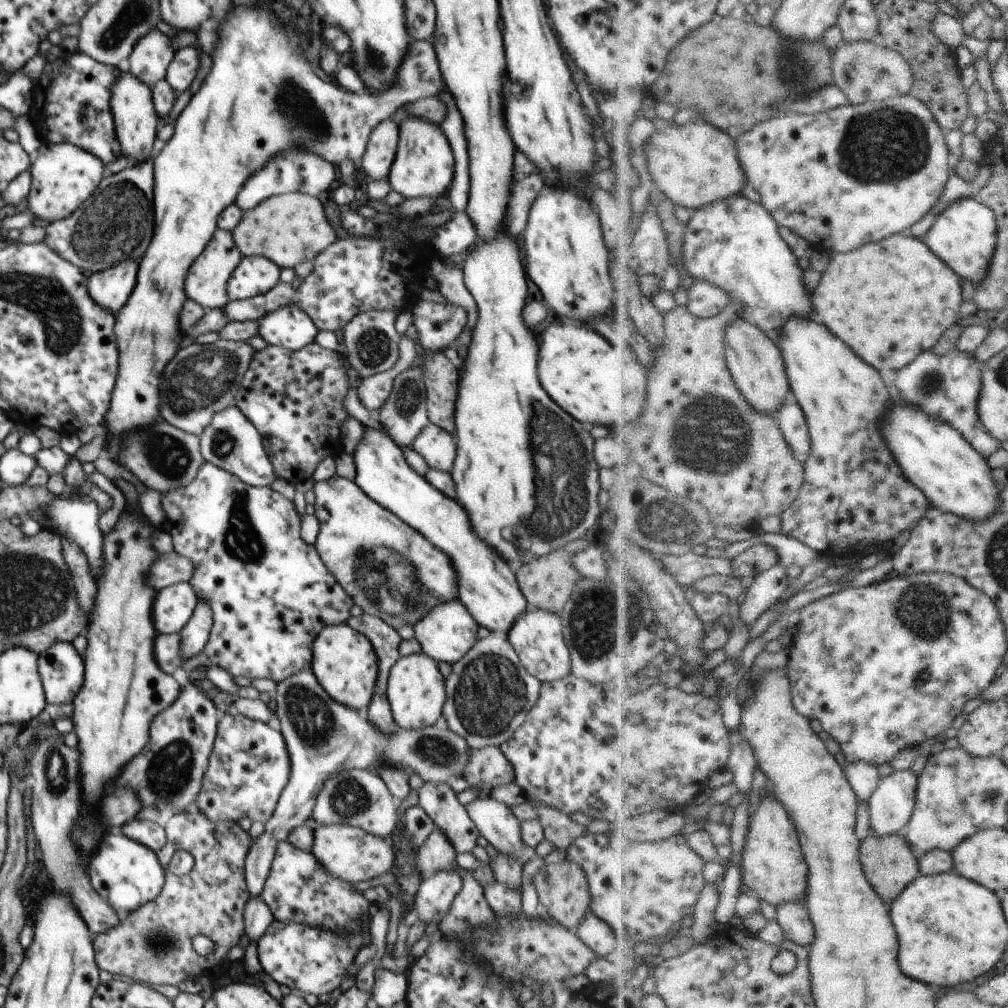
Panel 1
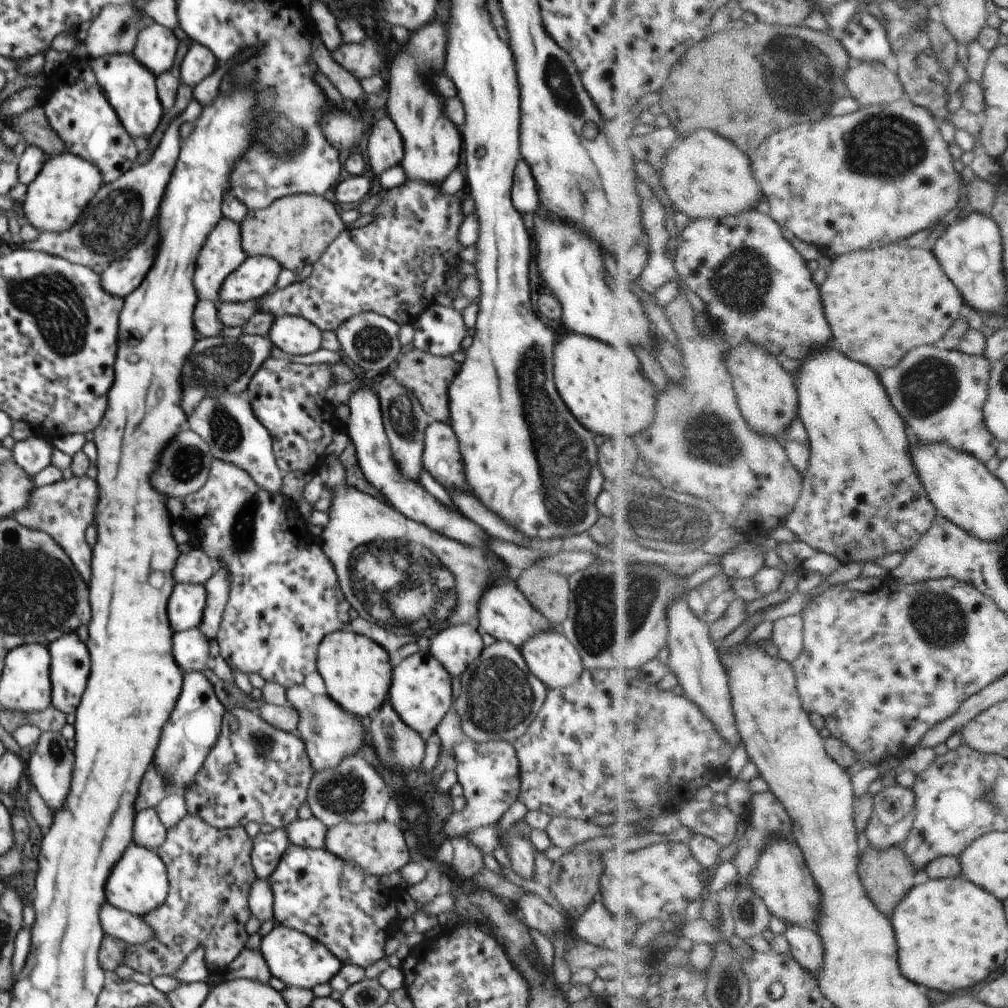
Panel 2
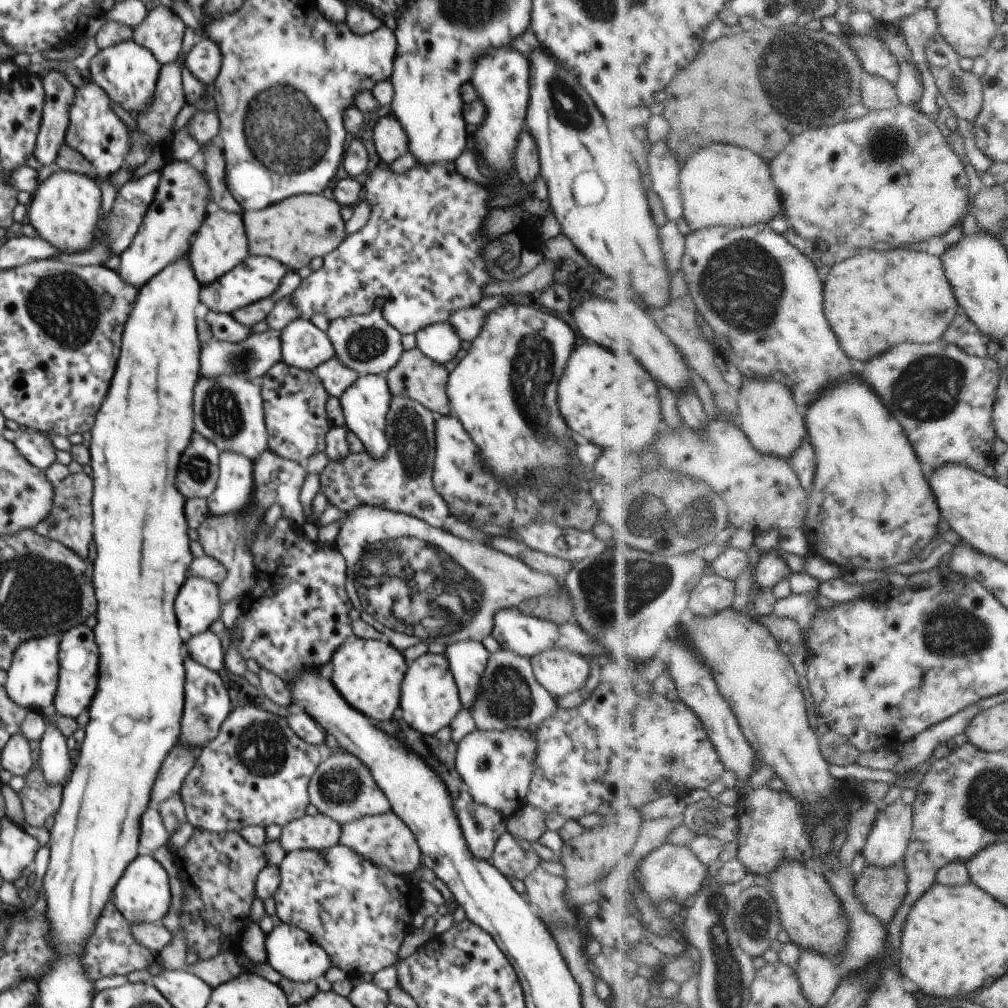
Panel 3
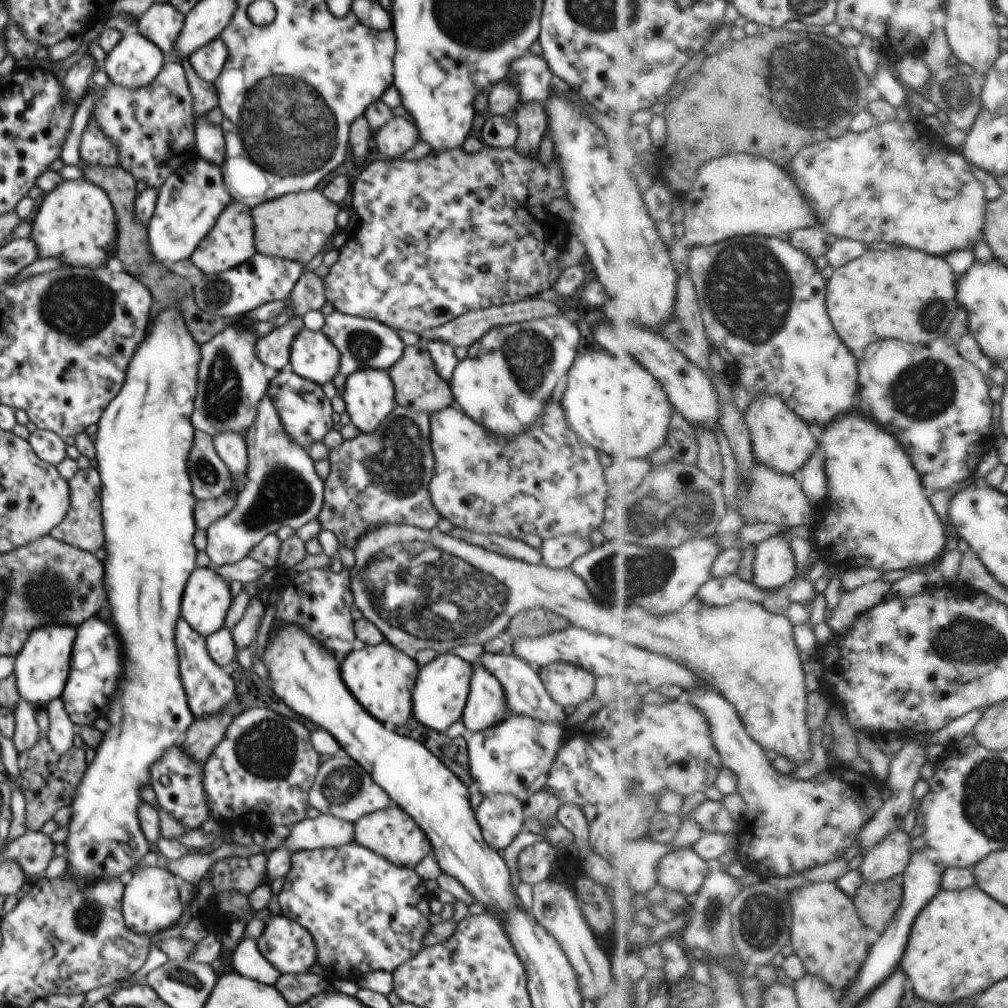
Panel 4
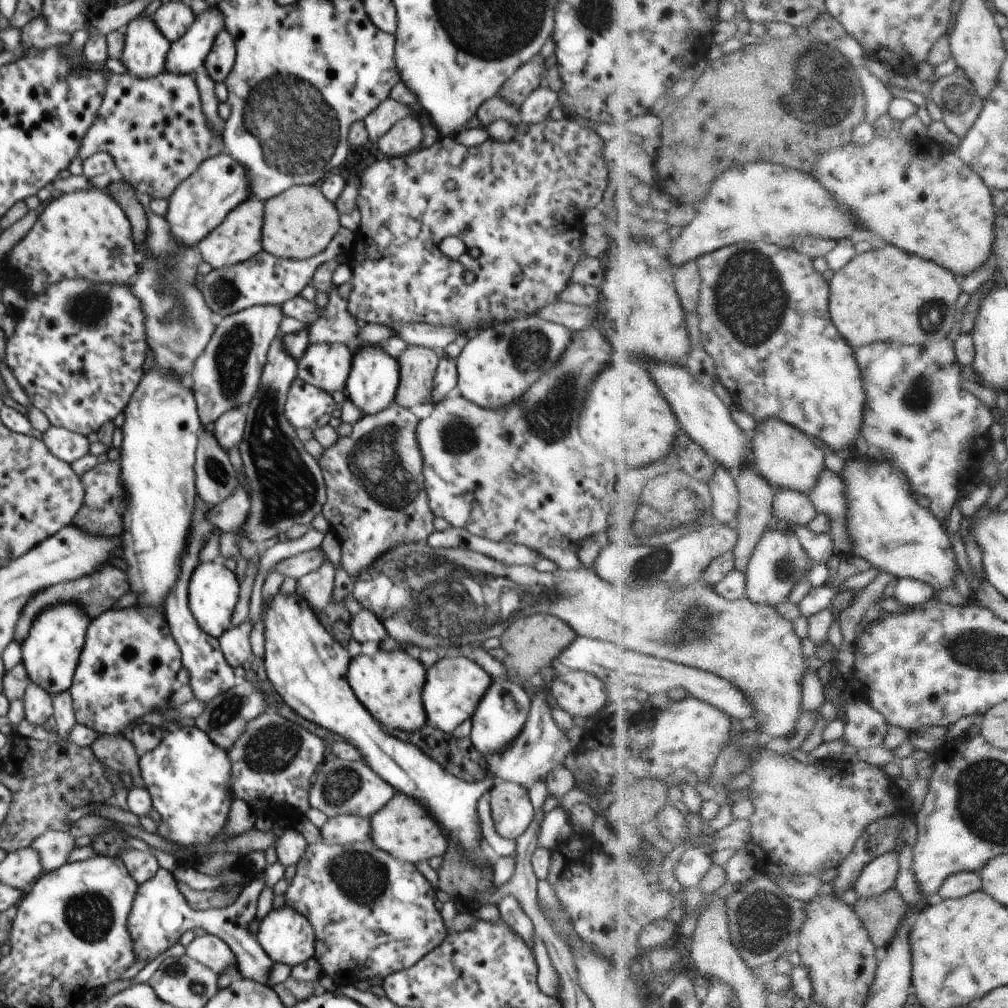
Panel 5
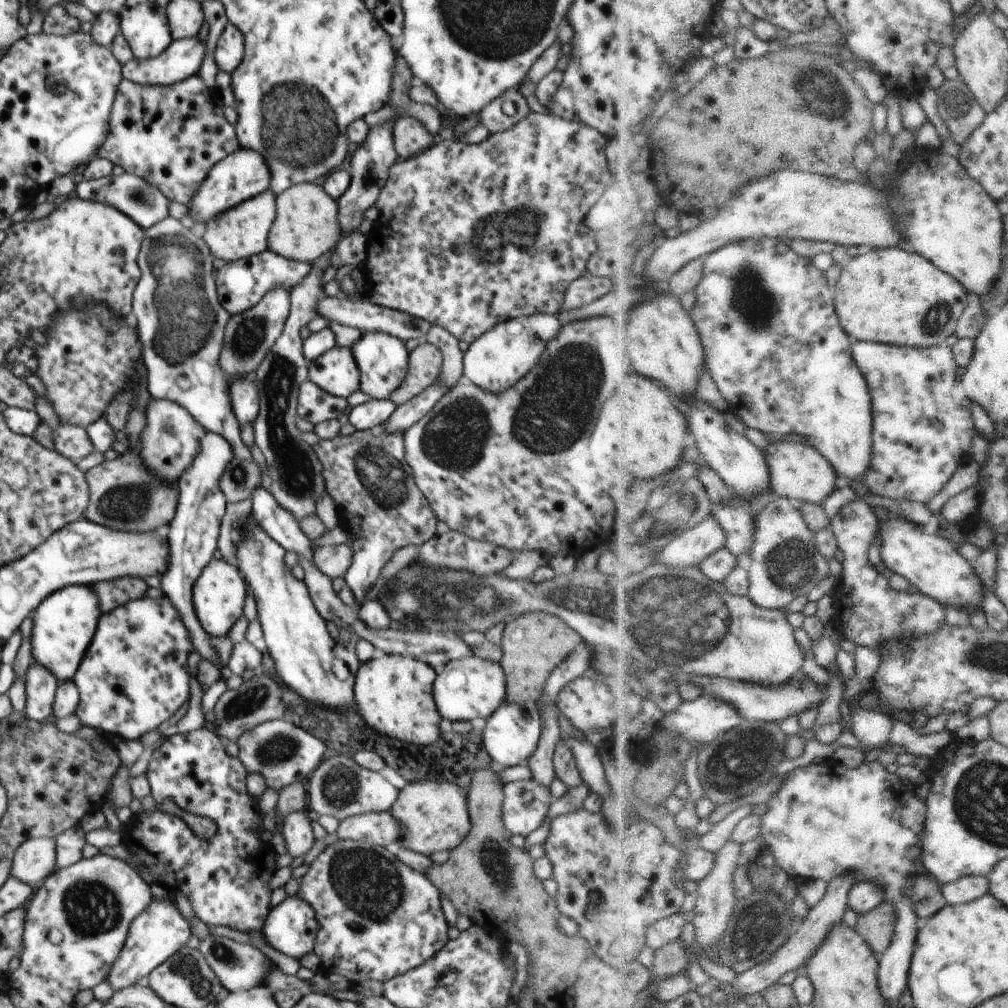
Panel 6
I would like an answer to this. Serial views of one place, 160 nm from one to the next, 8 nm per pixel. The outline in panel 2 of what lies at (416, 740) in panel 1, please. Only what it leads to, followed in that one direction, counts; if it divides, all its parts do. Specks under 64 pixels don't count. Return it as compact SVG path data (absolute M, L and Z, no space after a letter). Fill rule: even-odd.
M296 684L286 688L286 698L293 705L292 708L298 712L296 734L304 742L313 776L338 767L344 758L354 756L366 742L366 730L360 722L346 714L328 696L312 694L304 684ZM276 828L270 833L256 834L253 839L253 850L251 853L251 864L254 874L258 880L267 880L280 858L288 848L289 839L285 828Z

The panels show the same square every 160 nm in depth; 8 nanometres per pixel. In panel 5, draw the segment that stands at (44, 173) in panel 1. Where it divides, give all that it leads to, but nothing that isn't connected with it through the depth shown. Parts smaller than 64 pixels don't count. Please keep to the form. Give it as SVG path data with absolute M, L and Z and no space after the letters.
M95 187L88 190L76 190L62 194L60 198L51 199L44 211L28 232L3 259L1 277L9 285L14 278L20 283L26 282L28 292L40 294L50 284L61 279L84 278L90 282L106 282L106 284L131 284L139 271L137 252L132 242L132 228L122 208L104 190Z

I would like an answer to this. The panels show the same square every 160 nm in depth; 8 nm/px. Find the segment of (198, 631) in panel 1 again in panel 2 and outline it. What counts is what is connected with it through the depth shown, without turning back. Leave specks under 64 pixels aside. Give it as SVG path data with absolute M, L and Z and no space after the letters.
M217 565L213 576L203 585L206 590L206 606L202 612L202 622L198 630L212 640L217 636L219 625L228 603L228 590L230 590L230 578L228 572Z

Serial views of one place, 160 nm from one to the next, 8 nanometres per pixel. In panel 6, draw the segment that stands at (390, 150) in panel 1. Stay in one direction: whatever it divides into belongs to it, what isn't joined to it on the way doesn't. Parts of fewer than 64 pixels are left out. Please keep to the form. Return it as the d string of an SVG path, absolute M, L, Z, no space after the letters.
M402 116L393 128L393 144L400 160L420 154L433 144L433 134L417 119Z

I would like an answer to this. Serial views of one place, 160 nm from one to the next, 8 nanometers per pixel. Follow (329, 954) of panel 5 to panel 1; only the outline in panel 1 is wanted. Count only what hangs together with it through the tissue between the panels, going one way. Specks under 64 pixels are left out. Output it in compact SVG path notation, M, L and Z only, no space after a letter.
M287 840L278 843L261 899L280 922L300 923L340 935L345 929L356 927L357 921L363 917L370 924L375 910L366 893L359 893L354 885L332 876L318 864L312 851L300 850Z

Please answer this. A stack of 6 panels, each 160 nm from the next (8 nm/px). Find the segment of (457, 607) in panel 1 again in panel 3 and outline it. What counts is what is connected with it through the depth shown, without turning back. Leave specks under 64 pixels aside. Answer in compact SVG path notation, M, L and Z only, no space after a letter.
M461 640L446 646L443 655L456 682L461 706L470 710L476 702L489 653L480 641Z

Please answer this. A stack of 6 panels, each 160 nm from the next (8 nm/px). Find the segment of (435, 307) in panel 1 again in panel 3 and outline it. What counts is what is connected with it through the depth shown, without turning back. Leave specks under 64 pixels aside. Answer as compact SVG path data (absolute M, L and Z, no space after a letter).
M436 322L415 333L417 348L427 357L441 364L456 358L462 340L452 324Z

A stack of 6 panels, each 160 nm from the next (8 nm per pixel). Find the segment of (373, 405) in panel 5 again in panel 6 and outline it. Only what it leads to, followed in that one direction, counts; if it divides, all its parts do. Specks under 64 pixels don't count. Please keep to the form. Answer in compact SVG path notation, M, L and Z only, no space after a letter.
M366 331L351 349L360 371L360 391L365 392L372 399L388 399L391 392L396 390L406 378L410 354L406 342L387 332Z

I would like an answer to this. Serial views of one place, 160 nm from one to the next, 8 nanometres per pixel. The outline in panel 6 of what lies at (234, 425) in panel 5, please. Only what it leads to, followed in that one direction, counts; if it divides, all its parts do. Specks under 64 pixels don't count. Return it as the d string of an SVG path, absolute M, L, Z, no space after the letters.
M254 375L236 377L229 386L232 408L240 426L253 422L259 411L259 392Z

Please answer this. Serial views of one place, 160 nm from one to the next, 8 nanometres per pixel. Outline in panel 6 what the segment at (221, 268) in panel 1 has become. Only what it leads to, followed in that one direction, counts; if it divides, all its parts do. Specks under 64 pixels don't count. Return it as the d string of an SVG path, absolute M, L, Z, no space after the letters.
M272 189L265 190L255 197L249 198L223 214L216 215L206 223L203 239L215 258L226 262L247 259L260 254L269 248L268 236L277 218L277 196Z

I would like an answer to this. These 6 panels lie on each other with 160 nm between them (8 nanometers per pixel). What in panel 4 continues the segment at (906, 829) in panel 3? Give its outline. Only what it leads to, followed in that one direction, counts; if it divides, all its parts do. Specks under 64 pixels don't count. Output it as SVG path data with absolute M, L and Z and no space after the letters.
M904 829L889 834L859 864L858 869L863 874L864 883L881 885L904 876L912 862L914 849L912 834L908 836Z

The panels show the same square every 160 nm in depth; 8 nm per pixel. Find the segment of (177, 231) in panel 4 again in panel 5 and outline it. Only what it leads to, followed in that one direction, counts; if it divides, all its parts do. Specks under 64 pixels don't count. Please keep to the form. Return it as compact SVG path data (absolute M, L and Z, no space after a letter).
M227 153L204 160L184 183L174 188L168 196L168 210L166 210L166 224L172 232L172 238L182 246L196 247L214 228L217 228L228 214L245 202L249 197L250 188L246 180L246 170Z

